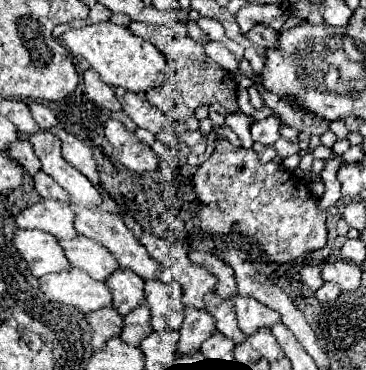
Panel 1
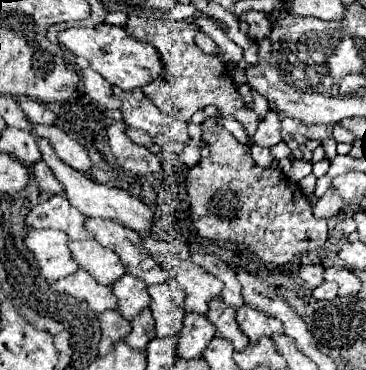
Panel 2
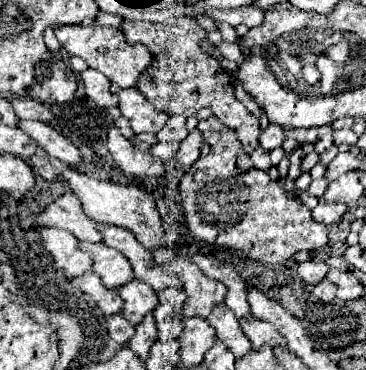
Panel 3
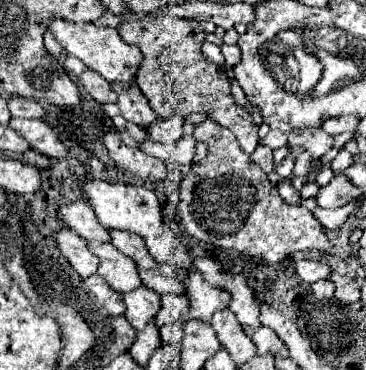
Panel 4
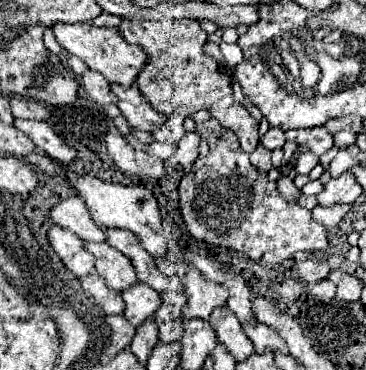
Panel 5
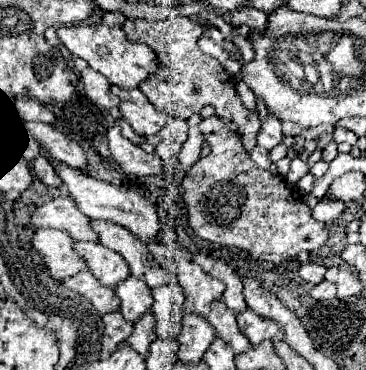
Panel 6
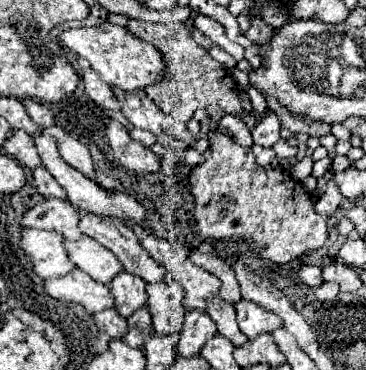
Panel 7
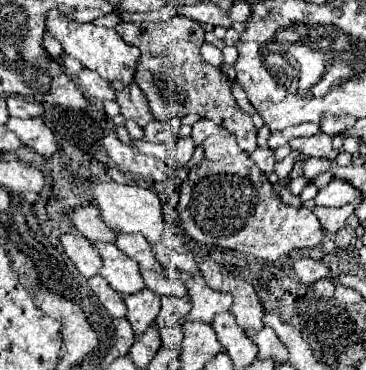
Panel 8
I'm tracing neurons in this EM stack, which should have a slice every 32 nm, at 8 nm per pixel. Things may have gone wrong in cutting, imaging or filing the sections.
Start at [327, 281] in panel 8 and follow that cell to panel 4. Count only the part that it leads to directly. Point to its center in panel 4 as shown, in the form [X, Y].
[324, 289]

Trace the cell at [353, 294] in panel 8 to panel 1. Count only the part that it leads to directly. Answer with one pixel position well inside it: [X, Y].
[349, 277]

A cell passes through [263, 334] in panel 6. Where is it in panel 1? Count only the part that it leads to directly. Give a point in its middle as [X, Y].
[252, 316]

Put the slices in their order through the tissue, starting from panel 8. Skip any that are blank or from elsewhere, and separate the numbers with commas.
8, 4, 5, 3, 6, 2, 7, 1

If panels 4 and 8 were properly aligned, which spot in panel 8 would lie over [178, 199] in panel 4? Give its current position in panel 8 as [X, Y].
[178, 199]

